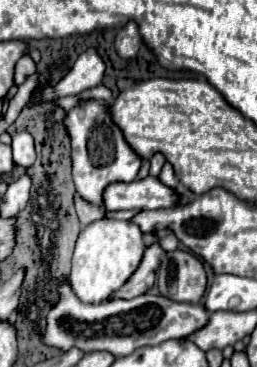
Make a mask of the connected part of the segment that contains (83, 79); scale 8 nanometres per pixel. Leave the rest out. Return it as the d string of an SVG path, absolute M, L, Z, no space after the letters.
M86 50L84 54L78 56L74 62L74 68L62 82L58 82L58 96L70 96L70 94L80 94L88 88L94 88L102 82L104 76L104 62L98 56L96 50Z

